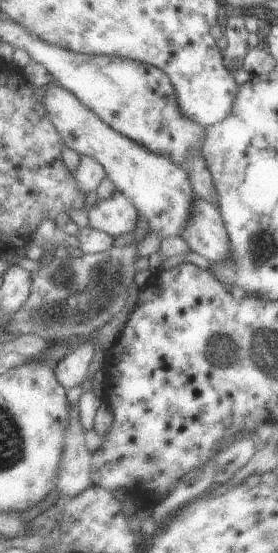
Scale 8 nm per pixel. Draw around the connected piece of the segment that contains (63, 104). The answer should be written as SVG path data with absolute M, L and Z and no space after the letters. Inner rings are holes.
M54 82L43 87L47 90L44 102L47 113L63 138L63 146L102 163L117 190L134 203L140 224L144 223L149 233L156 232L161 240L176 234L181 236L191 213L191 200L196 196L186 168L181 167L168 153L151 151L128 135L114 130L69 90Z

